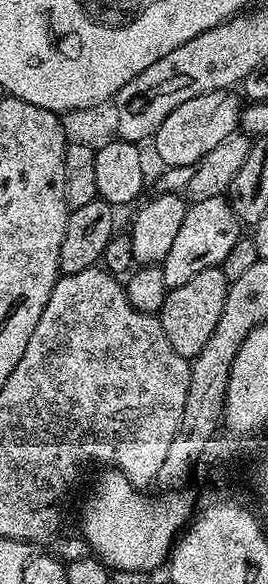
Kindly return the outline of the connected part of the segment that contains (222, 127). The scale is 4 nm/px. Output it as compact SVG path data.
M226 90L224 92L208 92L207 94L203 94L202 96L196 96L195 98L191 98L187 102L183 102L183 106L175 106L175 110L171 110L171 114L167 114L167 118L163 118L163 122L160 126L157 127L157 131L153 133L151 137L151 145L153 144L153 148L157 151L157 156L159 159L162 160L164 167L166 169L179 167L179 166L190 166L192 163L198 162L199 158L202 158L205 154L210 153L212 149L215 148L222 142L228 135L236 133L238 131L239 125L241 123L241 110L243 107L242 101L239 99L237 101L236 91L233 90Z

